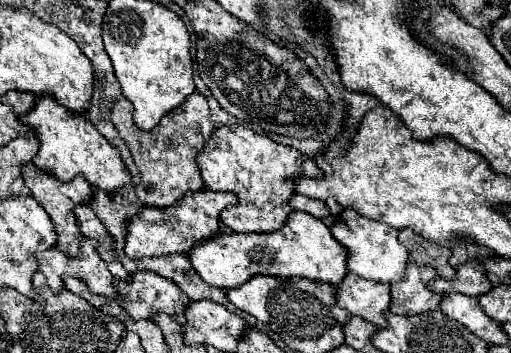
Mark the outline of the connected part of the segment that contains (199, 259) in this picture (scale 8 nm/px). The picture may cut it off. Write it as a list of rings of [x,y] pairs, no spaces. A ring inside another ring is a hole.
[[[292,212],[288,216],[286,224],[272,234],[236,234],[236,232],[232,232],[232,234],[220,234],[216,238],[204,240],[192,248],[188,258],[194,266],[194,270],[200,274],[200,278],[206,284],[220,286],[224,290],[236,288],[256,274],[270,274],[270,276],[278,276],[278,278],[300,276],[300,278],[326,282],[326,284],[334,284],[334,286],[340,284],[340,280],[348,274],[348,270],[346,270],[348,254],[344,252],[344,248],[340,248],[340,244],[336,244],[336,238],[332,236],[330,228],[320,218],[314,218],[306,212]]]

